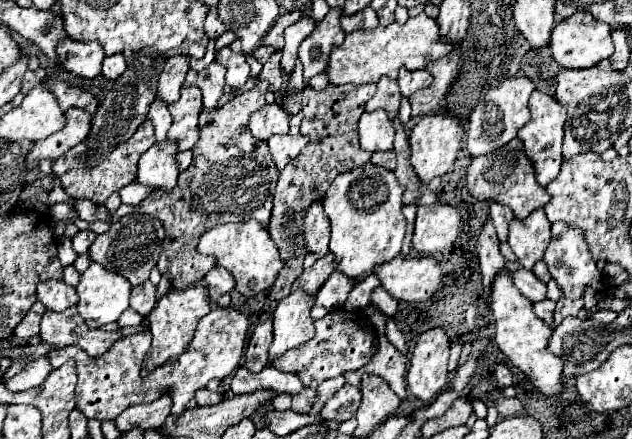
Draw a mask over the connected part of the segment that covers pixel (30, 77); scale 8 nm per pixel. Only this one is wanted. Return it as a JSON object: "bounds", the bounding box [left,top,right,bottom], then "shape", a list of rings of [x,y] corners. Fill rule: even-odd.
{"bounds":[20,68,46,96],"shape":[[[38,68],[38,70],[34,70],[34,72],[30,72],[30,70],[28,70],[28,72],[24,74],[22,90],[20,90],[20,92],[26,96],[26,94],[36,86],[36,84],[40,84],[40,82],[42,82],[42,78],[44,78],[44,76],[46,76],[46,70],[44,70],[44,68]]]}

